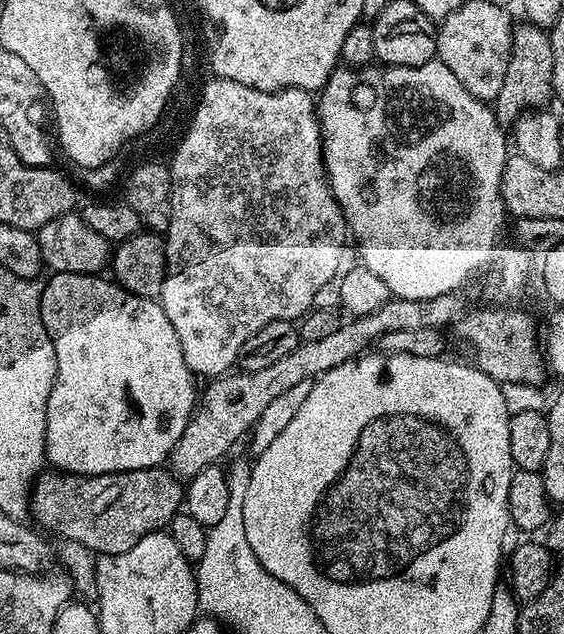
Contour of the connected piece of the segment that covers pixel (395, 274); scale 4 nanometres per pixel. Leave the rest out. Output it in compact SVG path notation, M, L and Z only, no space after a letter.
M439 60L421 66L386 66L373 64L359 68L338 68L328 78L327 84L318 94L318 117L320 120L320 140L324 156L324 173L328 176L328 186L344 213L349 224L351 237L360 245L359 261L386 284L392 296L406 300L430 300L434 296L460 292L467 282L481 278L488 286L493 286L504 298L512 298L524 286L528 278L529 251L522 246L500 243L500 233L504 230L506 211L500 198L500 181L504 165L510 157L510 142L496 119L496 111L489 103L478 100L462 88L454 72Z

